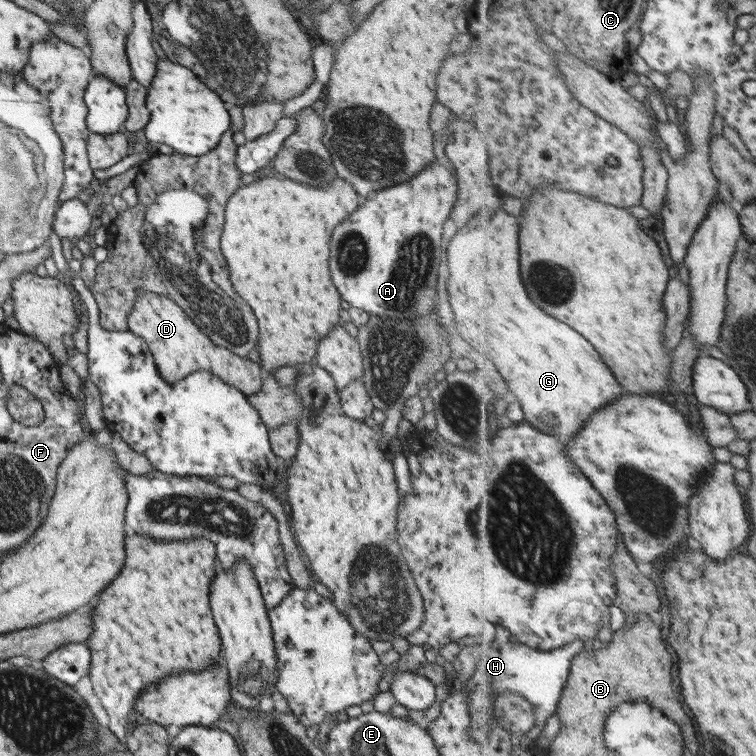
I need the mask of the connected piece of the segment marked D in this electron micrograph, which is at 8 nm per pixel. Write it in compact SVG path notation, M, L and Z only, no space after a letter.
M151 292L140 293L126 322L128 331L143 338L159 376L166 382L173 383L191 372L207 370L245 396L259 393L265 374L260 365L213 344L169 298Z

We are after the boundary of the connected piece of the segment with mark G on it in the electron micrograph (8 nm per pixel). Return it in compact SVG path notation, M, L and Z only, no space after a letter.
M514 206L511 207L505 207L505 210L503 208L497 210L499 214L495 214L495 218L471 218L471 222L467 220L465 226L463 226L463 230L457 230L455 232L455 236L449 240L449 244L447 244L447 268L449 268L449 286L447 286L447 294L449 294L449 306L451 306L451 310L453 310L453 316L455 316L455 328L457 328L457 332L459 332L459 336L463 338L463 340L467 340L475 350L478 352L481 352L481 354L491 354L491 358L495 358L493 362L488 362L488 365L492 367L496 377L497 381L499 383L499 386L501 387L503 391L503 395L506 397L511 397L513 399L516 399L519 403L521 403L521 406L524 410L525 419L531 423L536 429L539 429L540 431L543 431L545 434L554 435L555 437L560 437L566 441L570 440L571 438L575 438L583 428L585 428L585 424L587 424L587 420L591 418L591 414L595 414L597 410L601 410L601 408L605 408L605 406L609 406L609 404L613 404L613 402L617 402L625 392L623 392L623 388L621 388L621 384L615 380L615 376L613 376L613 372L611 372L611 368L603 362L603 358L601 358L601 354L593 348L593 344L591 342L587 342L577 330L573 330L571 326L567 326L565 322L559 322L557 318L553 318L553 316L549 316L547 312L543 312L531 298L529 298L529 294L527 294L527 290L525 290L525 284L523 284L523 280L521 280L521 268L519 268L519 232L521 232L521 220L517 218L517 216L511 216L511 214L507 214L507 208L513 208L513 212L515 212Z

